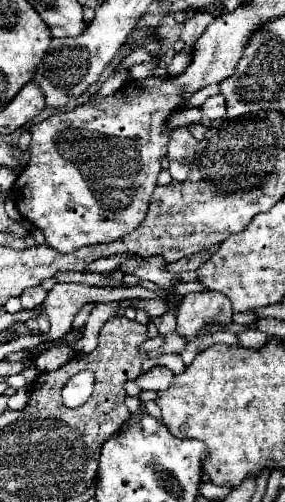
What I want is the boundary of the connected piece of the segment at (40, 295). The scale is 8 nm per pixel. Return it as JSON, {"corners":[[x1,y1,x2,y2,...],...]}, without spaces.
{"corners":[[37,286,29,288,20,296,21,305,24,310,31,310,42,304,48,295,48,291]]}

